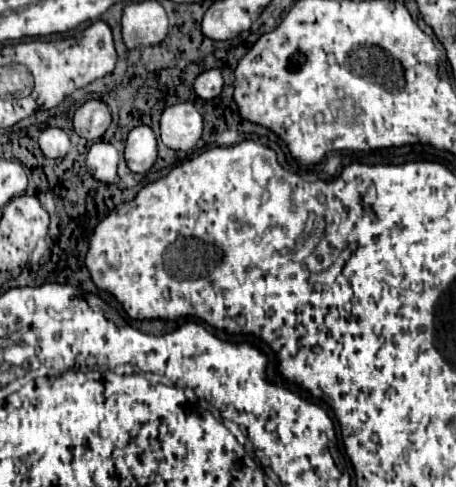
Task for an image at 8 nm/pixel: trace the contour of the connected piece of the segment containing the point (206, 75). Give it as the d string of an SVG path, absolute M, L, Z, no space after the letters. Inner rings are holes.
M208 69L204 73L200 73L194 81L194 91L200 99L214 99L220 95L222 91L222 75L218 69Z

